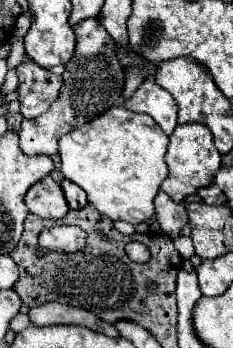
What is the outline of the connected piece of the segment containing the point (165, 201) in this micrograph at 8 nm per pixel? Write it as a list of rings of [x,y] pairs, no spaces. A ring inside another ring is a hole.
[[[158,193],[154,199],[156,205],[156,221],[164,235],[178,237],[182,233],[182,227],[188,223],[188,213],[182,203],[174,203],[166,193]]]

